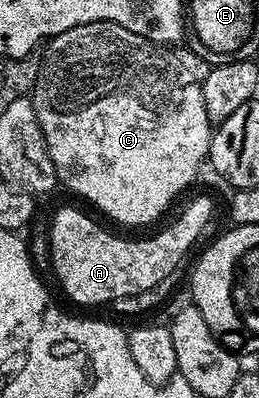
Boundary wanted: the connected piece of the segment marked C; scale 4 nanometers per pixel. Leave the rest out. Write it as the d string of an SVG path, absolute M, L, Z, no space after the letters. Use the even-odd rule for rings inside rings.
M90 22L55 33L42 47L37 80L29 95L58 181L123 226L157 221L170 208L175 194L198 176L211 152L213 123L205 112L201 85L175 71L175 58L155 50L158 43L112 22Z

